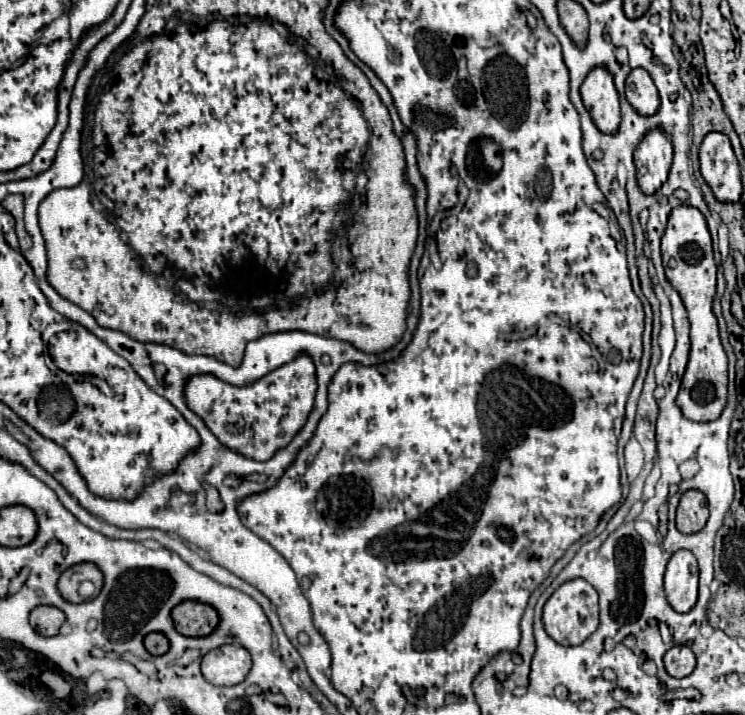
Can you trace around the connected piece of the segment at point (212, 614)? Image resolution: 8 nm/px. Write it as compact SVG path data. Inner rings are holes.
M182 602L172 610L172 620L176 624L176 630L184 636L208 636L218 626L220 618L218 612L210 604L202 602Z

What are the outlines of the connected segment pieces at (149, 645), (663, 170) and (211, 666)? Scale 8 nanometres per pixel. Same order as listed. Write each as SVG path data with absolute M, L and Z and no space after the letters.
M150 632L146 638L144 638L144 646L146 650L152 654L152 656L160 656L160 654L166 654L168 652L168 638L160 632Z
M652 128L644 134L634 150L636 178L644 194L654 194L668 178L674 146L662 128Z
M234 644L210 650L202 658L202 674L214 686L240 684L248 676L250 668L252 668L250 652Z

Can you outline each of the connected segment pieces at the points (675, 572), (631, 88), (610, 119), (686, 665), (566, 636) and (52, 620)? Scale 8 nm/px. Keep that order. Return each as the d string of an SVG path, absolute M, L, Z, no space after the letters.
M678 550L666 568L664 590L676 612L688 612L698 598L698 562L690 550Z
M634 68L626 78L626 98L640 114L654 114L658 110L658 90L650 74L642 68Z
M596 66L582 82L580 94L594 124L602 132L616 132L620 124L620 102L612 74L604 66Z
M672 646L666 654L664 654L664 666L666 672L674 678L684 678L688 674L694 672L696 668L696 658L694 652L688 646Z
M582 578L564 582L544 604L544 628L562 646L582 644L598 628L598 592Z
M36 606L30 612L30 624L36 628L40 628L42 636L56 636L60 632L60 626L64 624L66 616L62 610L58 610L56 606Z

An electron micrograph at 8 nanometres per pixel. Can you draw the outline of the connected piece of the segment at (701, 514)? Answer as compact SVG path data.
M686 490L676 510L676 528L682 534L700 532L708 522L706 496L700 490Z

